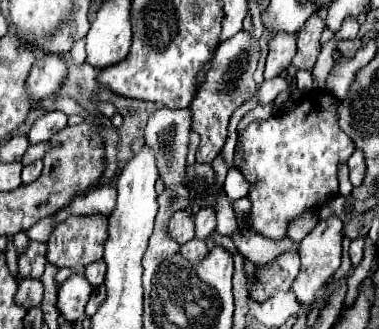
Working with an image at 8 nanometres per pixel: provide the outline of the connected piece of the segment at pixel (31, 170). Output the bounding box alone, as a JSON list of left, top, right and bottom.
[21,160,43,184]

